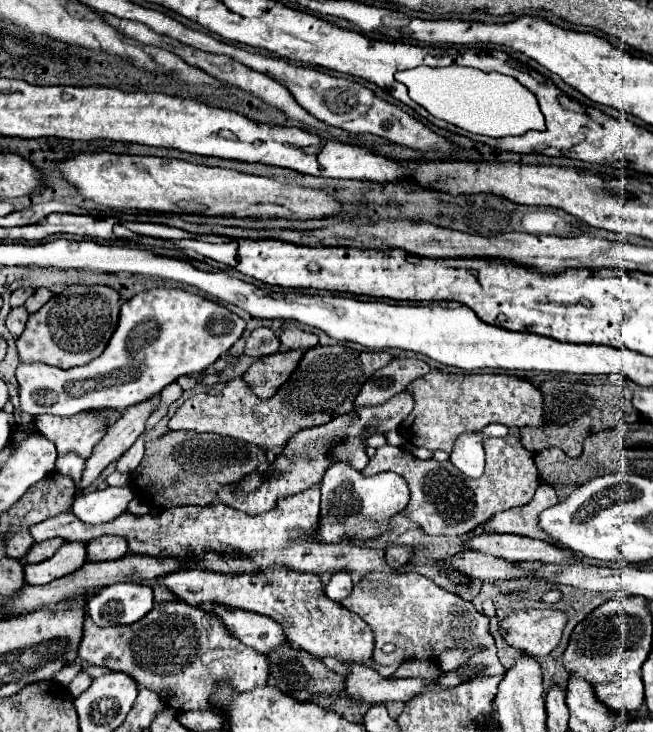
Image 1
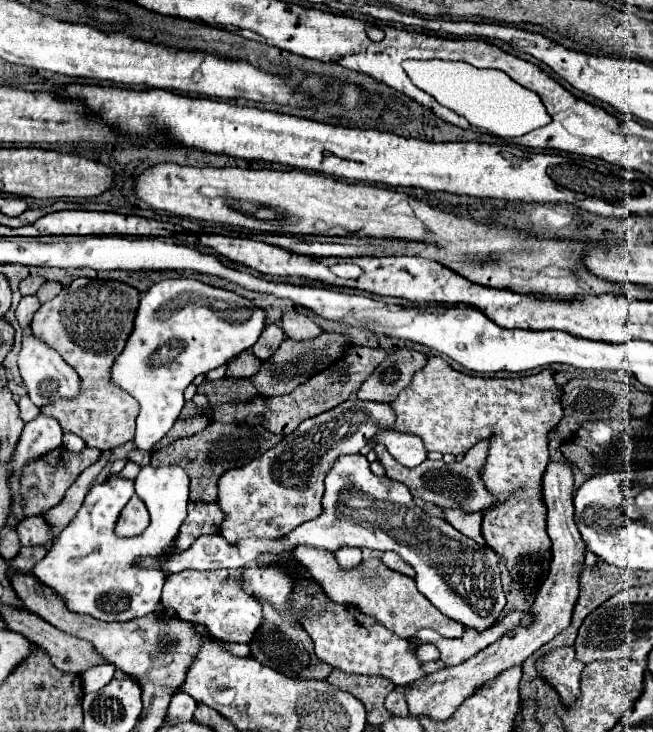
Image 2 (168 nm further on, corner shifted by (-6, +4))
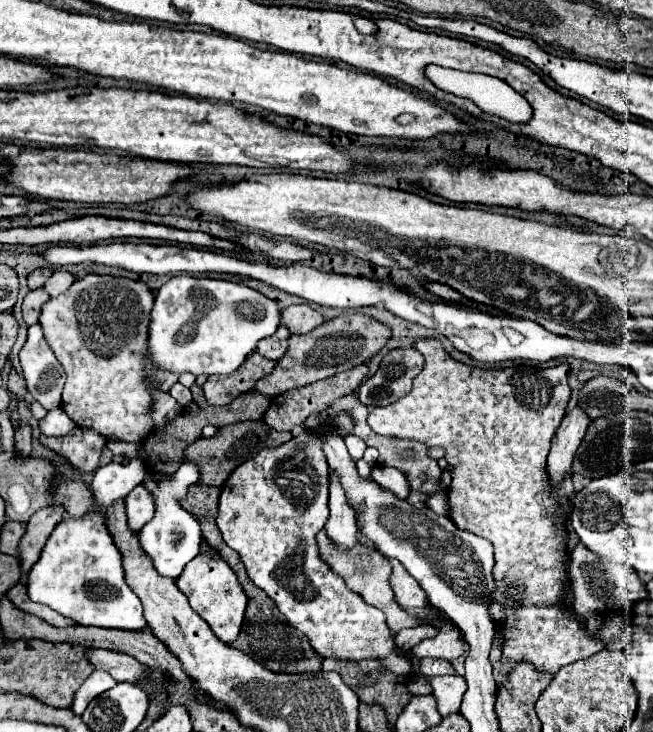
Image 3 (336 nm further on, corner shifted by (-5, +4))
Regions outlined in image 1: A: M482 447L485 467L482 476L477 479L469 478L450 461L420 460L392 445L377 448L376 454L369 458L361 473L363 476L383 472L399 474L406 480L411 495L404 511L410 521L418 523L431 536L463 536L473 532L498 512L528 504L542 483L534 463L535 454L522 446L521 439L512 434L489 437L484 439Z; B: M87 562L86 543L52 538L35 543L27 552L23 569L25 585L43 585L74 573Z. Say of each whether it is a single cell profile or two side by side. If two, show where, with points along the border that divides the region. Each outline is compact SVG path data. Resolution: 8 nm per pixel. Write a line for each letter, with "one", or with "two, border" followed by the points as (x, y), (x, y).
A: one
B: two, border (64, 540), (49, 557), (42, 561), (26, 564)

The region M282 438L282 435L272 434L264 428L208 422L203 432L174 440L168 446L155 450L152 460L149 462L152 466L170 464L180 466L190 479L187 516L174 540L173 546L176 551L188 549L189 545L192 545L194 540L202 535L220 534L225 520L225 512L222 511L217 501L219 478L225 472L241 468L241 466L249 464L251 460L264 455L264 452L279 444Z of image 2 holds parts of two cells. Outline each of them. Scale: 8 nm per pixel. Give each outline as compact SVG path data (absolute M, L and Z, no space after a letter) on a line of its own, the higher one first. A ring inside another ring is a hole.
M208 422L203 432L174 440L168 446L155 450L149 463L152 466L174 464L183 468L190 479L189 501L217 502L218 480L225 472L249 464L251 460L274 448L282 438L282 435L272 434L264 428Z
M193 502L187 504L187 516L174 540L174 549L184 551L202 535L220 534L225 512L217 502Z

